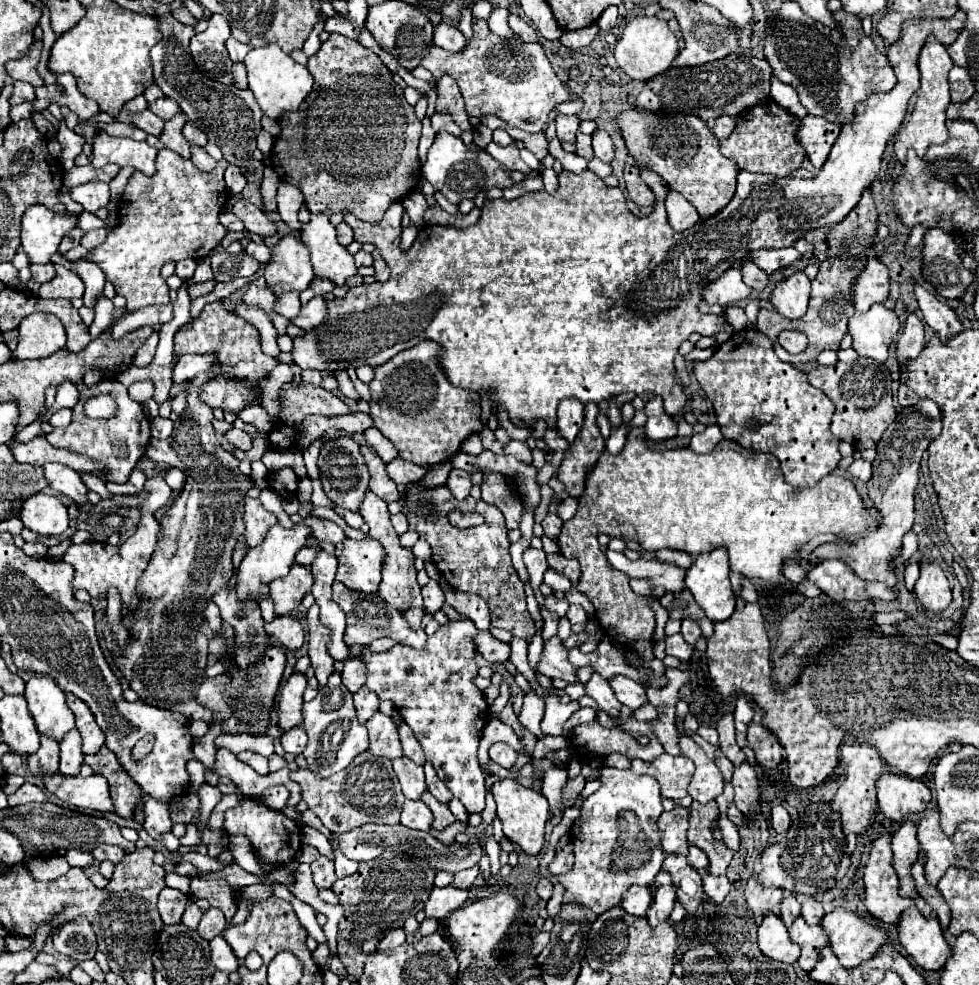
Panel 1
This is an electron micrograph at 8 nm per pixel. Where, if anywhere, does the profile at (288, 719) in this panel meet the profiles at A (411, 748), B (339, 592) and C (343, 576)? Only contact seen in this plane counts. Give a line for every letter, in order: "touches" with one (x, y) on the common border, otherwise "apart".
A: apart
B: apart
C: apart

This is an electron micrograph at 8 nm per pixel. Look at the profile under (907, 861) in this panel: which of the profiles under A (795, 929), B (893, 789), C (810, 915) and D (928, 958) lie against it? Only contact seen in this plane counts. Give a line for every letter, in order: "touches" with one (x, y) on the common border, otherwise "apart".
A: apart
B: touches (903, 819)
C: apart
D: touches (922, 913)

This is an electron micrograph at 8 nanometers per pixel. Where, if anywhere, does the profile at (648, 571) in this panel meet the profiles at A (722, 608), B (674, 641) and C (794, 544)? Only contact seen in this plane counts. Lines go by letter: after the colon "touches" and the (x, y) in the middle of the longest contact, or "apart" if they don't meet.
A: touches (683, 579)
B: apart
C: touches (614, 568)

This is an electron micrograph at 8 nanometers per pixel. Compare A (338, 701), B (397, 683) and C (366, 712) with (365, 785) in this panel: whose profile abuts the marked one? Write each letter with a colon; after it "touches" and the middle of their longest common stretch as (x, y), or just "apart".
A: touches (337, 771)
B: apart
C: apart

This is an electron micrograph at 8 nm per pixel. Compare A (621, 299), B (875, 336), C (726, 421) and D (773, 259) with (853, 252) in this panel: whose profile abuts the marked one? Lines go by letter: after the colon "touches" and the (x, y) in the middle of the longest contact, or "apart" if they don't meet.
A: touches (851, 209)
B: touches (848, 320)
C: touches (773, 347)
D: apart

